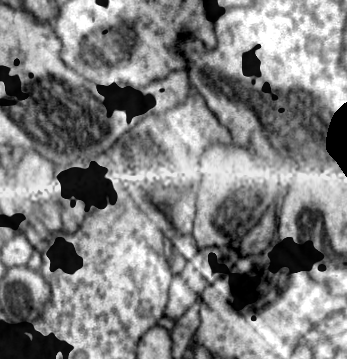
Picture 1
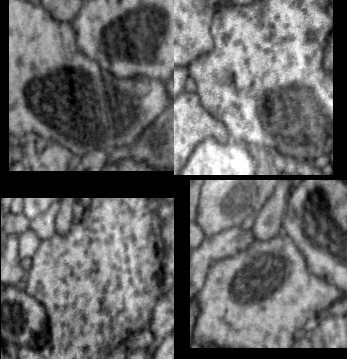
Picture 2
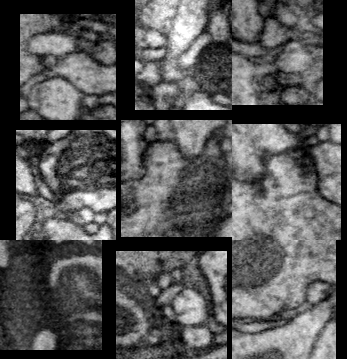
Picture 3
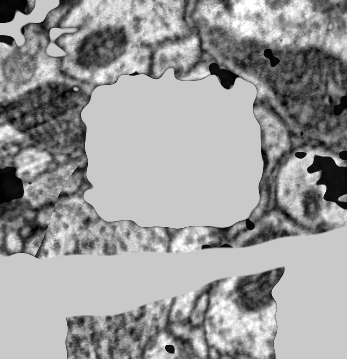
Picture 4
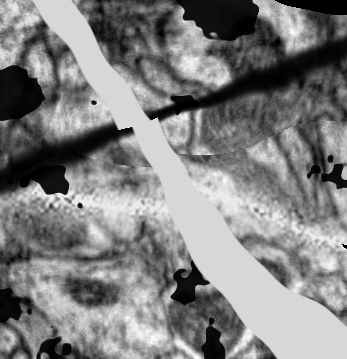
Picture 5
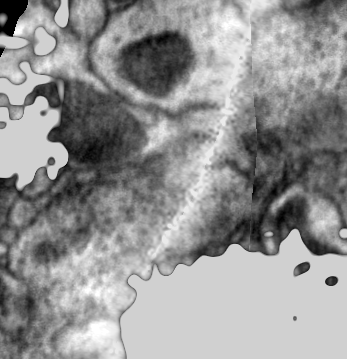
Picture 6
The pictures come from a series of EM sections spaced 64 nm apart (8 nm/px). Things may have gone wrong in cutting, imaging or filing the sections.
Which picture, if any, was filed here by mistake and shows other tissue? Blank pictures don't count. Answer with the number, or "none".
3

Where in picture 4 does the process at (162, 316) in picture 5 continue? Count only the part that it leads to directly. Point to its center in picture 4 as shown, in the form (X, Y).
(264, 307)

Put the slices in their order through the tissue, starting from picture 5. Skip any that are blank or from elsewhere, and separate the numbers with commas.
5, 6, 2, 1, 4

